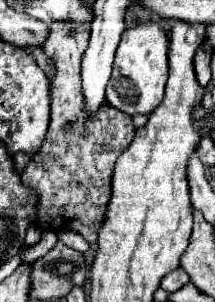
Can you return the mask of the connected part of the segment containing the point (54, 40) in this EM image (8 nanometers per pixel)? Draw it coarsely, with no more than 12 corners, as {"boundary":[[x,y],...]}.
{"boundary":[[50,23],[46,139],[22,171],[38,227],[98,241],[132,117],[82,111],[90,31]]}

